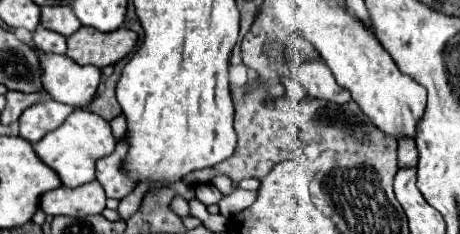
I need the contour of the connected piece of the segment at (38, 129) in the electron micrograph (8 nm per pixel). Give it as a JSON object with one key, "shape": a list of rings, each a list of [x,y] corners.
{"shape":[[[54,99],[36,103],[20,115],[20,137],[28,139],[30,143],[36,143],[46,133],[60,127],[72,111],[74,111],[72,105],[66,105],[66,103],[60,103]]]}

